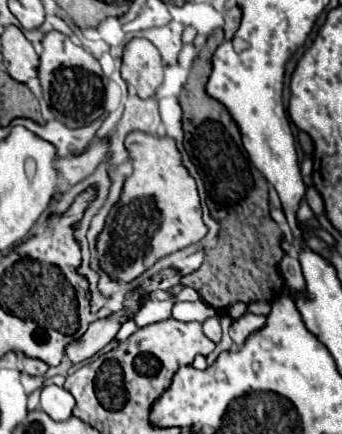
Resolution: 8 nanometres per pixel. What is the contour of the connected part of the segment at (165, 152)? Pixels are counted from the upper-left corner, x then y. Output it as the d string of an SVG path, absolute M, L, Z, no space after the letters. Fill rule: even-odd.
M131 132L125 138L125 148L129 152L133 172L127 176L121 198L111 208L111 212L105 220L105 228L99 232L97 244L95 244L101 272L109 274L113 282L135 280L163 256L169 256L177 250L197 244L207 234L207 226L201 220L201 204L199 204L197 186L195 186L193 178L189 178L189 174L185 174L185 168L181 166L181 154L177 152L175 142L167 136L159 138L159 136L145 134L145 132Z

